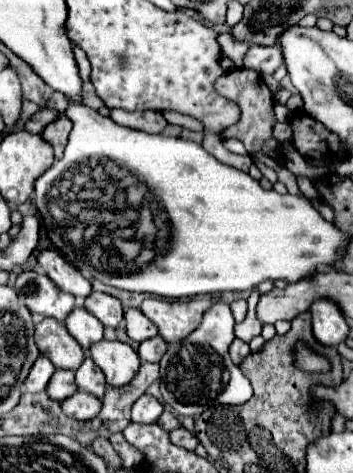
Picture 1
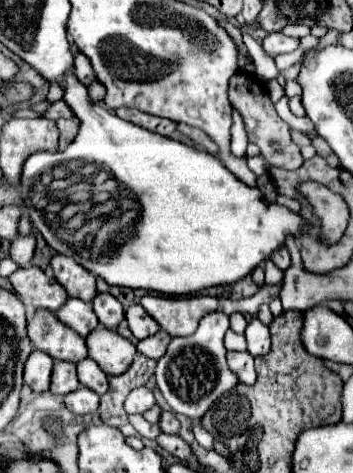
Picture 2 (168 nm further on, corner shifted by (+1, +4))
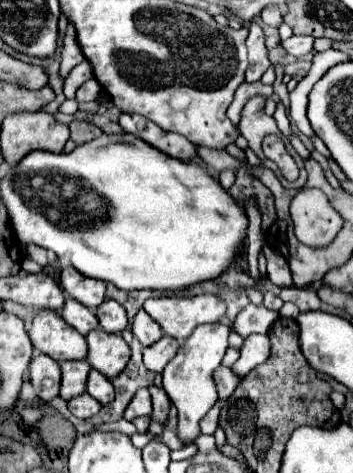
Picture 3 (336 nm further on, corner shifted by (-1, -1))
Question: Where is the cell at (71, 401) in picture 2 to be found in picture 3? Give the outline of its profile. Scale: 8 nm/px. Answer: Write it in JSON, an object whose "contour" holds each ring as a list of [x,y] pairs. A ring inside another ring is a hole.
{"contour":[[[82,393],[82,395],[78,395],[78,397],[74,397],[74,399],[70,399],[68,401],[68,409],[76,415],[76,417],[80,417],[80,419],[90,419],[90,417],[94,417],[98,411],[100,411],[100,401],[96,401],[92,395],[88,395],[88,393]]]}

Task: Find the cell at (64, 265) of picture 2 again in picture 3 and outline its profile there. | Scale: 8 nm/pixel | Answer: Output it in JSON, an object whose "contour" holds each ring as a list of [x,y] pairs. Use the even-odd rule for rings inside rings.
{"contour":[[[66,265],[60,273],[60,283],[64,291],[74,297],[76,301],[84,303],[90,309],[96,309],[104,301],[106,283],[100,283],[98,279],[90,279],[86,275],[80,275],[72,265]]]}

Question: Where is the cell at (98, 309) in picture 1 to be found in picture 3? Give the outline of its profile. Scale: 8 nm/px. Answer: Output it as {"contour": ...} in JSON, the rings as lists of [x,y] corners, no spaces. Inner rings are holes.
{"contour":[[[106,299],[98,309],[96,309],[96,317],[100,321],[100,327],[106,333],[120,333],[128,327],[128,319],[126,319],[126,311],[118,301]]]}

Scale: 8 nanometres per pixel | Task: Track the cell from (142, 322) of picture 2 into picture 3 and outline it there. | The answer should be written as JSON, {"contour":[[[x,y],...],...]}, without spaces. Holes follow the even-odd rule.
{"contour":[[[140,309],[140,311],[136,313],[134,323],[132,323],[132,333],[136,335],[136,339],[138,339],[144,347],[156,343],[156,341],[164,335],[164,333],[162,333],[162,327],[160,327],[144,309]]]}

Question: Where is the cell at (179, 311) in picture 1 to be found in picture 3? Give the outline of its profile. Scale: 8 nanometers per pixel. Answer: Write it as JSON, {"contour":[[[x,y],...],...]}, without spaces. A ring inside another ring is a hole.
{"contour":[[[216,295],[160,297],[148,299],[144,303],[144,311],[166,335],[184,341],[200,323],[216,323],[226,313],[226,305]]]}

